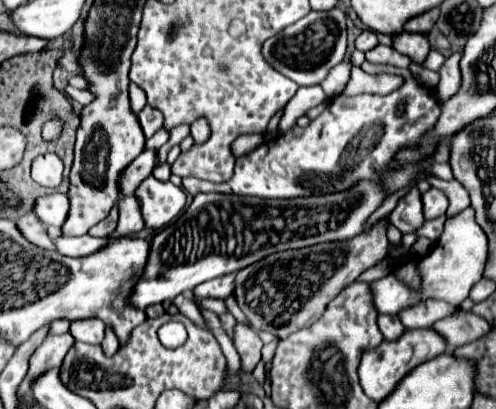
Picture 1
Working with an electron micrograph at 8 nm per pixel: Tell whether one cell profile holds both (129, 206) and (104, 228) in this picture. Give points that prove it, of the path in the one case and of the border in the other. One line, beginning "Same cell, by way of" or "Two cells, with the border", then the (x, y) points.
Two cells, with the border (110, 237), (116, 231), (119, 223), (120, 209), (118, 204)

